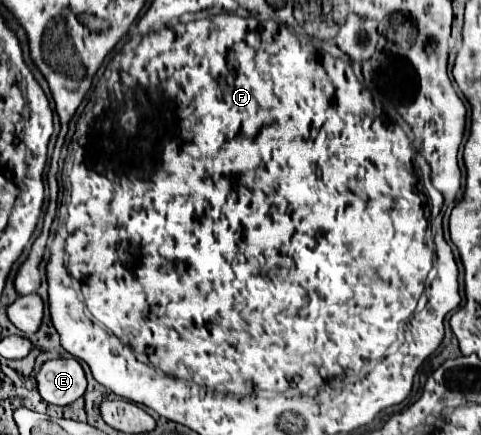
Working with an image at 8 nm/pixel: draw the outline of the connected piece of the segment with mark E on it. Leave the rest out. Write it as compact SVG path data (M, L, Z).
M75 357L47 361L37 375L37 383L41 397L53 405L71 405L87 389L85 371Z

